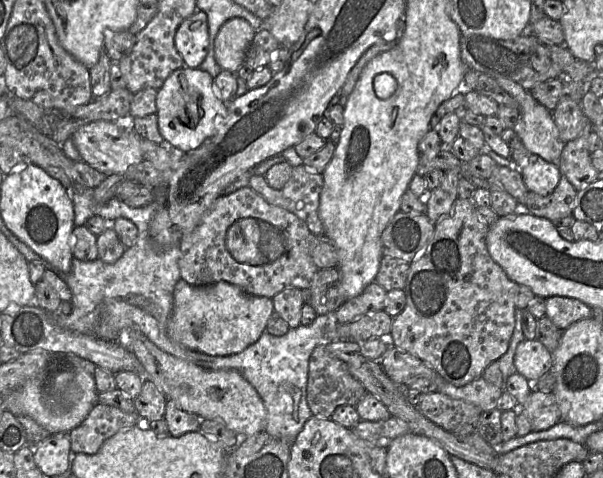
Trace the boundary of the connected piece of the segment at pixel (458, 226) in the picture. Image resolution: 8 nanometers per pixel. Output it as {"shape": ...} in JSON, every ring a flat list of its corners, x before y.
{"shape":[[456,199,449,214,435,223,434,233,423,251,410,263,410,269,404,288,406,293,406,305,403,311,393,318,390,332,395,347,423,360,446,381,459,387,481,377,485,368,492,362,497,361,507,351,515,326,515,296,519,285,512,281,490,256,486,245,486,236,489,227,490,225,487,225,479,218,477,208,471,199]]}

